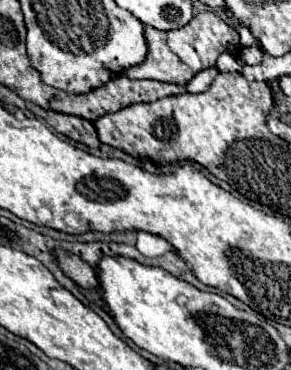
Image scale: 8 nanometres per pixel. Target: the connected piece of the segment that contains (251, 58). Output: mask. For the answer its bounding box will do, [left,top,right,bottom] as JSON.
[241,47,261,65]

